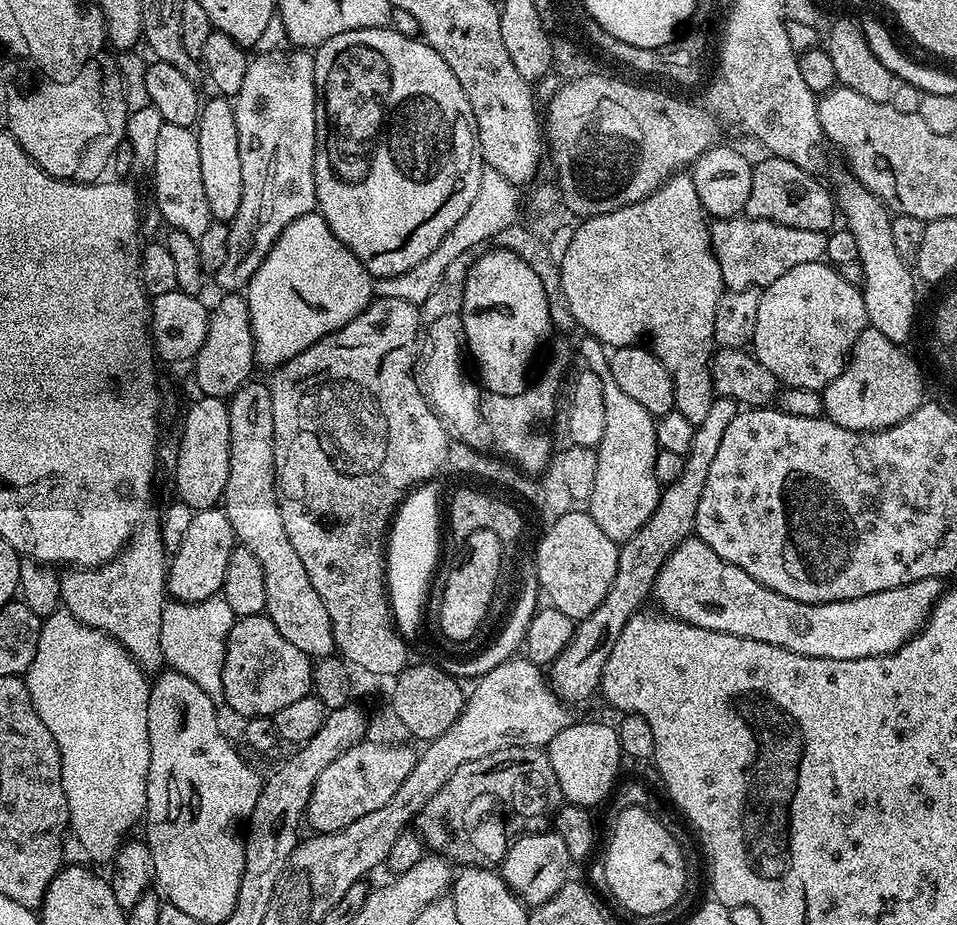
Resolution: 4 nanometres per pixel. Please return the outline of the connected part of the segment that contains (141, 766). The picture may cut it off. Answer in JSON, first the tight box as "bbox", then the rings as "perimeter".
{"bbox":[26,610,150,861],"perimeter":[[[67,610],[59,611],[43,617],[38,648],[26,673],[28,693],[38,718],[46,722],[46,730],[54,734],[60,751],[60,777],[68,803],[71,835],[86,846],[89,861],[111,861],[121,847],[120,835],[130,831],[132,823],[144,814],[150,770],[150,682],[144,669],[113,636],[78,622]]]}

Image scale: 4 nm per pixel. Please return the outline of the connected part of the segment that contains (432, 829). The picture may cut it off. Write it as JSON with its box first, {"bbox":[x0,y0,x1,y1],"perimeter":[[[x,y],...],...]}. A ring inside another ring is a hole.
{"bbox":[414,747,557,867],"perimeter":[[[500,747],[458,766],[415,815],[414,826],[425,847],[435,855],[460,866],[493,867],[503,861],[513,839],[525,832],[541,831],[547,825],[547,813],[557,790],[553,768],[541,747]]]}

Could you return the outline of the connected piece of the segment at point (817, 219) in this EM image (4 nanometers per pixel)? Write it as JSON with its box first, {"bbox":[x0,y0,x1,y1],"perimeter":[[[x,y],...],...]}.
{"bbox":[743,154,838,233],"perimeter":[[[771,154],[765,157],[752,165],[750,198],[746,198],[743,215],[750,220],[769,220],[782,226],[794,226],[794,230],[827,233],[838,220],[838,206],[829,189],[827,192],[813,173],[794,166],[794,162],[786,162],[786,158]]]}

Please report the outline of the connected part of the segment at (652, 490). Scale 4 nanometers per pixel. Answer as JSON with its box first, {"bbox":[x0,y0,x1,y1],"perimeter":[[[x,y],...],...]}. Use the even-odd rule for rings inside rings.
{"bbox":[586,378,662,542],"perimeter":[[[610,378],[604,380],[602,410],[602,438],[595,447],[598,470],[595,471],[594,490],[590,490],[590,498],[586,501],[586,511],[598,522],[602,534],[623,542],[652,517],[659,504],[662,485],[656,477],[656,455],[662,449],[656,440],[654,417]]]}

